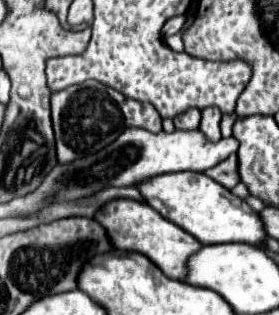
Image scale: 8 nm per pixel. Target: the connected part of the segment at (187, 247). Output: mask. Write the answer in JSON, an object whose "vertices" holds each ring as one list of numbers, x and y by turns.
{"vertices":[[115,199,115,201,109,201,107,205,103,205,97,211,95,219,99,223,103,223,103,227,107,227,107,233,111,235,113,247,123,249,123,251,143,253,169,279,185,281,187,273,189,273,189,269,187,269,189,257,195,255,199,251,199,247,203,247,193,235,189,235,187,231,183,231,175,223,167,221,165,217,161,217,151,205,139,203,139,201,133,201,133,199]]}

